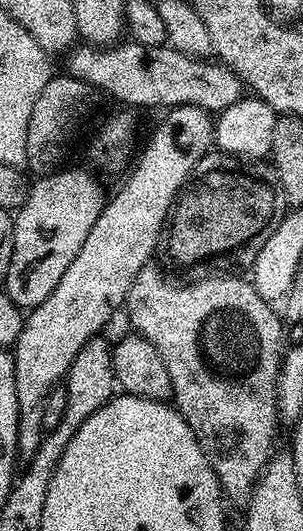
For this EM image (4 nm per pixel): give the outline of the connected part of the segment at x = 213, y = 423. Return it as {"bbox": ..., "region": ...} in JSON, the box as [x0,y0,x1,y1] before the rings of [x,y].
{"bbox":[127,264,283,507],"region":[[[156,264],[144,266],[135,276],[129,289],[127,311],[134,331],[143,335],[163,356],[167,372],[171,372],[172,401],[187,420],[187,424],[201,441],[203,452],[211,468],[221,479],[224,497],[230,503],[248,507],[253,487],[269,459],[275,453],[277,442],[277,377],[281,371],[281,326],[283,318],[259,292],[252,281],[241,278],[201,278],[187,286],[164,278]]]}

